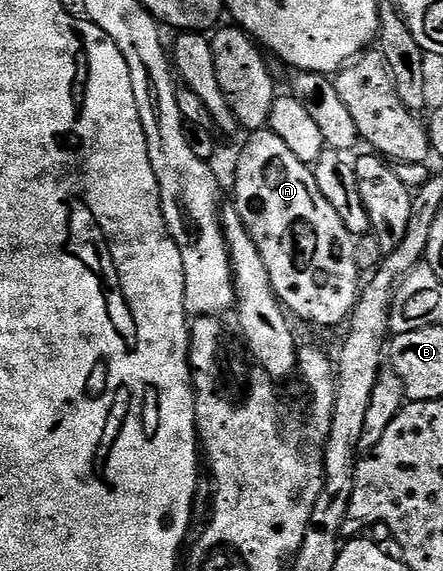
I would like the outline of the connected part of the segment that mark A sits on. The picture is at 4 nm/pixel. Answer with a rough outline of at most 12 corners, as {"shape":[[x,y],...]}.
{"shape":[[255,130],[233,206],[292,317],[359,301],[356,237],[314,171]]}

